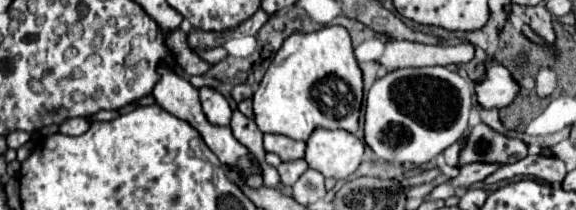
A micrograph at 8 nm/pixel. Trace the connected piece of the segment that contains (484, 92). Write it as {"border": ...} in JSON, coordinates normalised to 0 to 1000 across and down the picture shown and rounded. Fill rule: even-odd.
{"border":[[[845,295],[842,343],[845,343],[842,381],[835,381],[832,410],[825,419],[832,495],[842,514],[884,505],[901,438],[901,410],[884,352],[884,333],[877,333],[863,295]]]}

